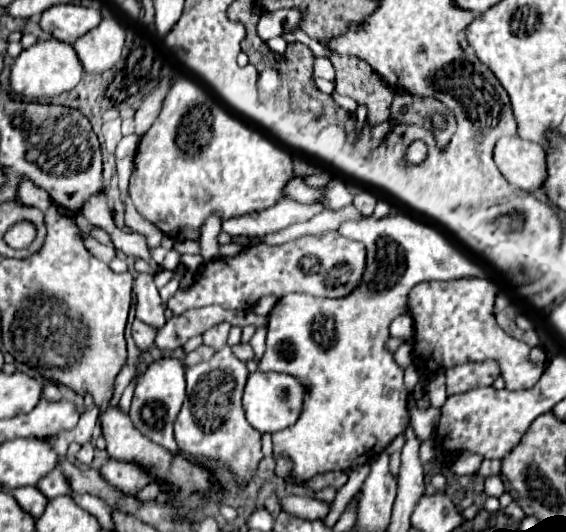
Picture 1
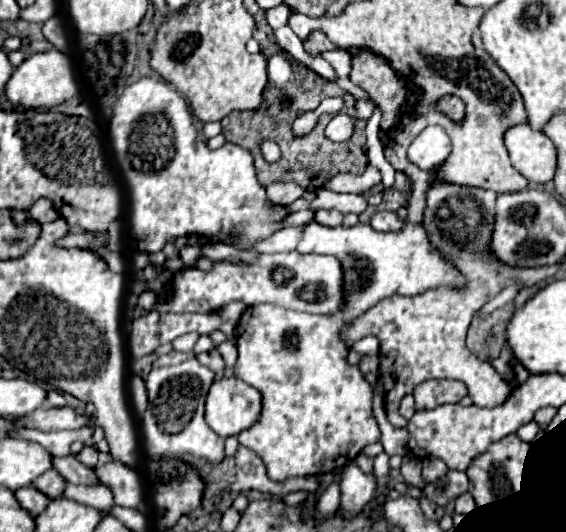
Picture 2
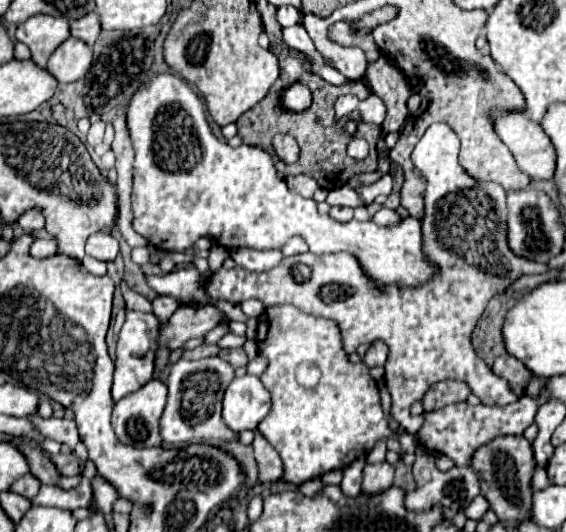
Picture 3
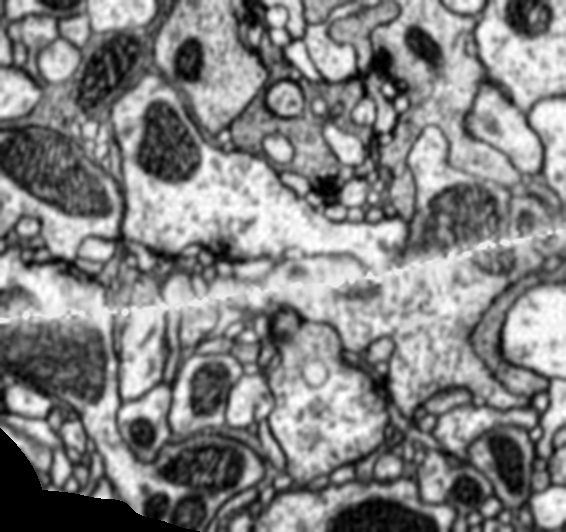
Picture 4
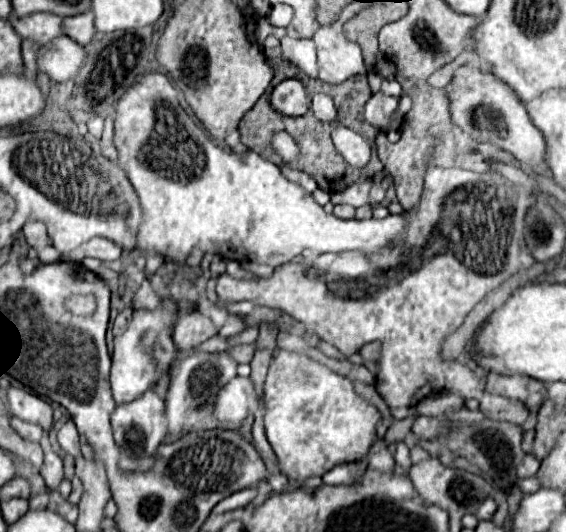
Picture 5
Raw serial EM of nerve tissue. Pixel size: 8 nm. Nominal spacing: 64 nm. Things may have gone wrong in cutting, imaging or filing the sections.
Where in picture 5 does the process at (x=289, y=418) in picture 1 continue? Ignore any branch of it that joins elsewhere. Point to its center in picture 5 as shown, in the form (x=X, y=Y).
(x=238, y=400)

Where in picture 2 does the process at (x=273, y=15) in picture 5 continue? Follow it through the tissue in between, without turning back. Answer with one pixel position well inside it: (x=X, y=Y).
(x=278, y=16)

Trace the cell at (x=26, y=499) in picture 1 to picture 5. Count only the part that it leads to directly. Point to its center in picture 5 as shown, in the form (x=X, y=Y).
(x=12, y=511)

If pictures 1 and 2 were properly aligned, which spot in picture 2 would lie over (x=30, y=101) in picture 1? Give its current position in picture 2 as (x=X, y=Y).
(x=33, y=105)

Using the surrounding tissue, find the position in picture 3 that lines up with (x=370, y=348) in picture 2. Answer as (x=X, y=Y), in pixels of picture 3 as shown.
(x=379, y=346)

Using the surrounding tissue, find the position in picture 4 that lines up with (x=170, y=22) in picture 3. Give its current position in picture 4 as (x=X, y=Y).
(x=163, y=23)

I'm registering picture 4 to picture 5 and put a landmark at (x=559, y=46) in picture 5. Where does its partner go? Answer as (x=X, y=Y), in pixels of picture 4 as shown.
(x=552, y=47)

